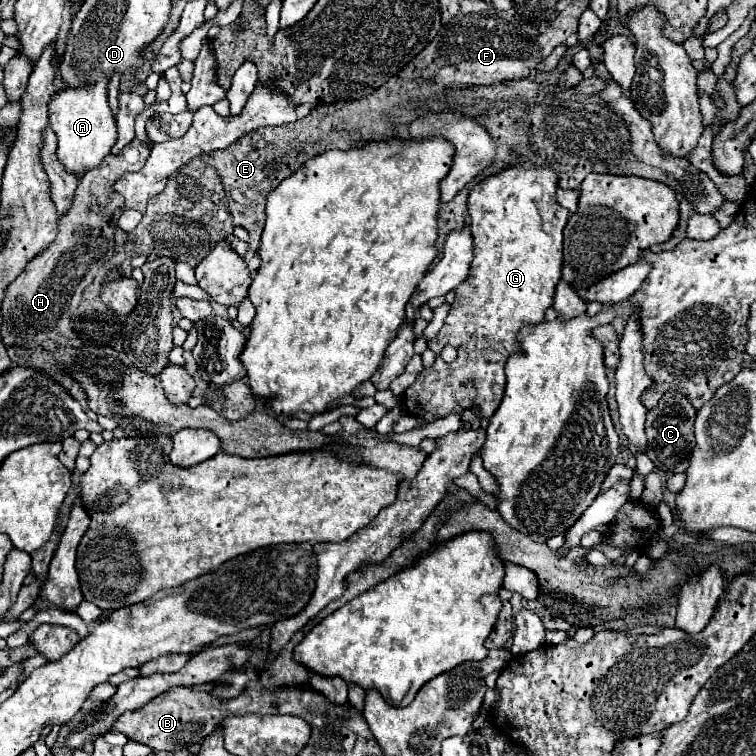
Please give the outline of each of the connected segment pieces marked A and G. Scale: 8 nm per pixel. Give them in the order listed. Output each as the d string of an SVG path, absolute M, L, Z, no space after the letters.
M99 79L95 85L85 89L65 89L51 99L49 105L49 127L57 135L57 159L67 173L79 177L103 163L117 141L115 117L107 103L107 81Z
M515 153L515 161L511 165L507 165L503 171L487 177L485 181L477 183L473 189L471 189L471 195L469 195L469 201L467 201L467 207L469 207L469 227L471 227L471 233L473 233L473 253L475 253L475 259L471 261L471 269L469 269L469 275L467 279L455 289L455 301L451 305L451 311L445 319L445 325L439 329L439 333L429 341L429 347L435 351L435 353L441 353L443 347L451 345L457 349L457 359L453 363L445 363L445 361L435 361L433 367L427 371L423 371L417 381L403 393L403 403L407 405L407 411L415 417L421 417L423 421L435 421L435 419L441 419L449 413L461 413L465 407L481 407L481 413L483 417L491 417L501 399L503 399L503 393L505 393L505 363L509 359L511 353L517 351L517 331L523 327L523 325L531 325L531 323L541 323L543 317L545 317L545 309L553 303L553 291L555 291L555 285L557 281L561 279L561 269L563 269L563 229L565 229L565 223L569 219L569 211L563 209L559 203L557 203L557 197L555 197L555 191L559 189L559 171L555 171L551 167L551 163L543 163L543 165L533 165L527 157Z

